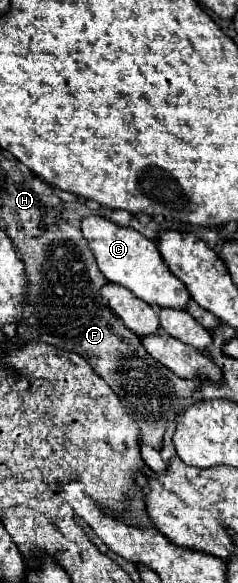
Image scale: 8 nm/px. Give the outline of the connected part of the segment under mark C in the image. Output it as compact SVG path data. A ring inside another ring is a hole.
M89 215L81 221L81 231L83 237L87 239L89 249L95 255L95 261L101 269L101 273L107 277L111 283L119 283L127 287L131 293L135 293L139 299L147 301L149 305L157 307L171 307L171 309L185 309L189 303L189 291L185 285L167 269L163 263L157 245L135 231L133 227L117 227L113 221L99 217L99 215Z

